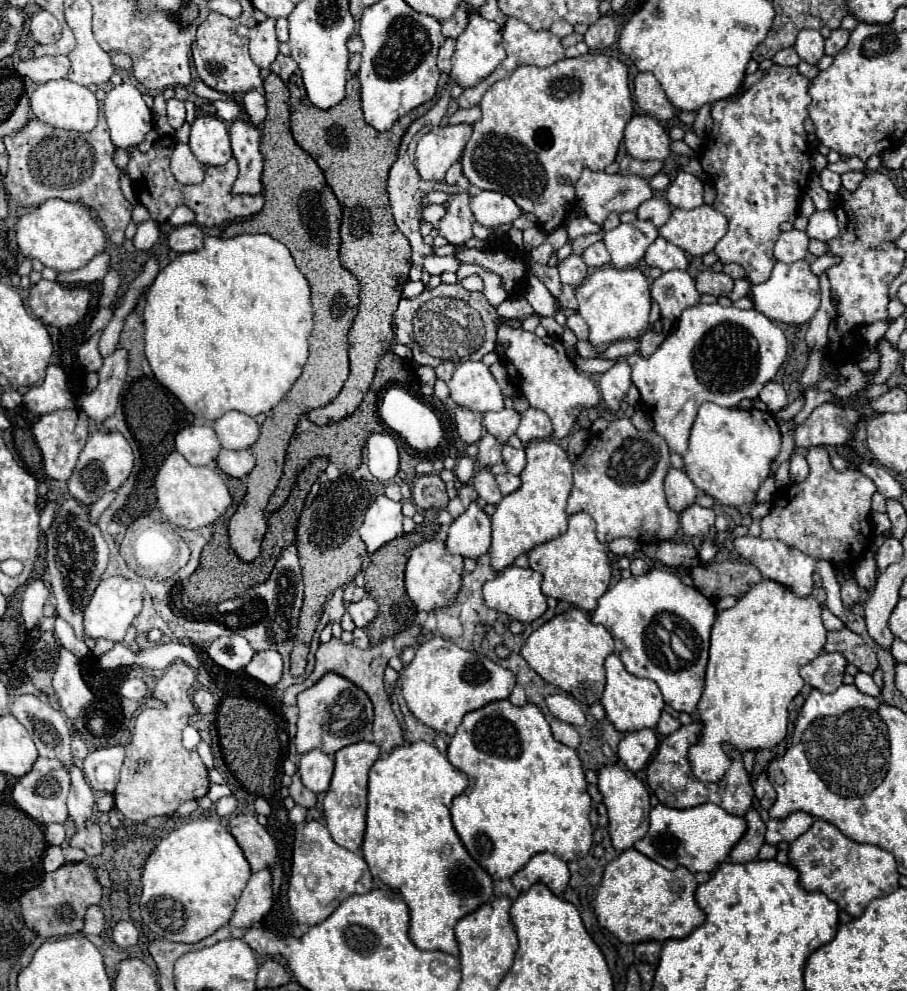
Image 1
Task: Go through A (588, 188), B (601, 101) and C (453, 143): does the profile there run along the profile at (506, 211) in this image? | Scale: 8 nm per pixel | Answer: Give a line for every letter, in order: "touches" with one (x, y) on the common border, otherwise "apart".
A: apart
B: touches (507, 196)
C: apart

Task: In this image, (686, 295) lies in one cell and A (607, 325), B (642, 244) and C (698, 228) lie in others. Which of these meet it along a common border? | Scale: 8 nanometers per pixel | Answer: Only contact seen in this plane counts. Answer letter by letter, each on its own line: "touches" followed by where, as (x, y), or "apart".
A: touches (650, 290)
B: apart
C: apart

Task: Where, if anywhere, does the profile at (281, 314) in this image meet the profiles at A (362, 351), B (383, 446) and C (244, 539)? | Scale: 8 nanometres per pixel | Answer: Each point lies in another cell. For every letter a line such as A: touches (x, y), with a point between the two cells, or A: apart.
A: apart
B: apart
C: touches (310, 298)

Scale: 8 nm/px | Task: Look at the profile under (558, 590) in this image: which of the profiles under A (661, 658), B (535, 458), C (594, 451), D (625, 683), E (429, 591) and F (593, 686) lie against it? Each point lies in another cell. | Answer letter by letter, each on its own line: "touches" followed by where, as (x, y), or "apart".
A: touches (597, 601)
B: touches (550, 538)
C: touches (594, 524)
D: apart
E: apart
F: touches (580, 608)

